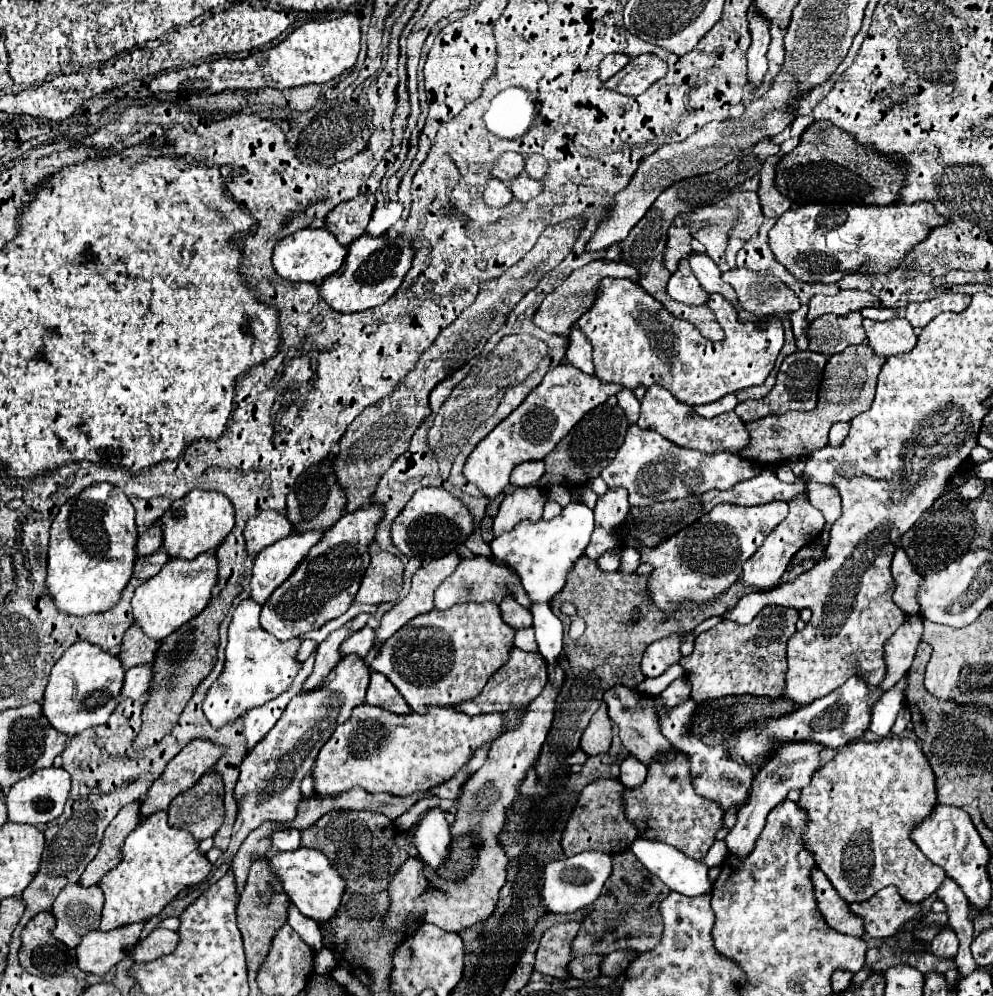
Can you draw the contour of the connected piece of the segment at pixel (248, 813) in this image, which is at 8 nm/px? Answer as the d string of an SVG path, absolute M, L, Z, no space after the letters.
M347 655L323 681L323 685L309 693L299 693L285 709L283 717L277 721L277 727L247 753L241 765L241 775L235 787L235 799L239 805L239 815L233 827L230 845L217 860L222 865L229 855L235 855L245 837L257 829L263 821L293 821L297 803L301 799L299 785L301 779L315 765L319 749L327 743L339 723L345 723L351 717L353 707L365 703L365 691L369 687L369 667L365 661L359 661L359 655Z

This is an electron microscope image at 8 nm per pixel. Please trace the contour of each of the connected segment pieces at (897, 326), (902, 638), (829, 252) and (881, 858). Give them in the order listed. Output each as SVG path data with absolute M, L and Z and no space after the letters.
M863 319L863 327L869 337L869 347L877 355L891 357L899 353L909 353L917 343L915 329L905 319L893 319L885 323Z
M919 615L905 617L905 623L885 643L885 679L879 683L883 691L889 691L911 667L917 645L923 635L923 619Z
M917 201L917 203L893 203L885 207L869 205L853 205L853 203L807 203L797 209L785 211L773 229L769 231L769 245L775 253L775 259L789 269L801 281L821 281L821 283L835 283L847 273L865 273L865 275L887 275L889 271L897 269L901 259L921 243L935 227L947 225L947 217L939 215L931 201Z
M881 739L881 741L855 741L837 751L837 755L813 773L811 783L801 791L797 807L807 813L805 849L813 851L817 867L829 877L839 897L847 903L867 901L873 893L887 885L895 885L903 899L921 903L931 897L945 879L941 867L929 863L925 855L911 841L911 831L935 807L935 775L913 739Z

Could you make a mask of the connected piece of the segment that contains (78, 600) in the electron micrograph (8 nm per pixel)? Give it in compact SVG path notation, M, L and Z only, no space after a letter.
M97 483L87 487L79 497L69 499L51 525L51 541L47 555L47 591L51 593L59 611L71 615L89 615L103 613L115 607L117 599L121 599L121 591L127 587L133 565L137 561L137 525L135 525L135 509L127 495L119 487L109 483Z

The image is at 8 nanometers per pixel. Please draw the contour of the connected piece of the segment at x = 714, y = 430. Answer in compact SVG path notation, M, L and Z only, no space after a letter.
M653 385L647 389L643 401L641 401L641 417L637 421L641 429L657 431L665 439L673 441L679 447L695 449L695 451L725 451L725 453L739 453L749 445L749 431L745 429L745 423L733 413L723 413L713 419L701 419L693 407L679 403L667 389Z

